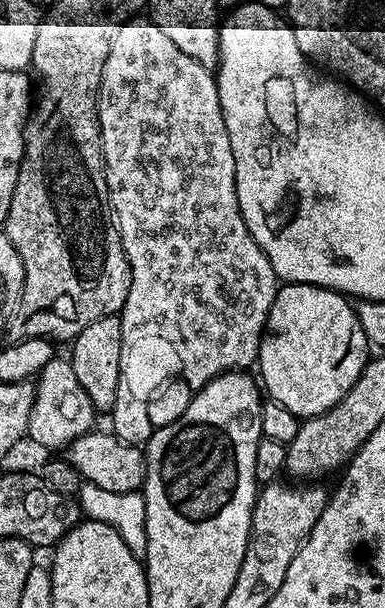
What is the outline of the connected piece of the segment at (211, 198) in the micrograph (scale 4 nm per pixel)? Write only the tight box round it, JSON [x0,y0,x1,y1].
[98,17,278,445]

